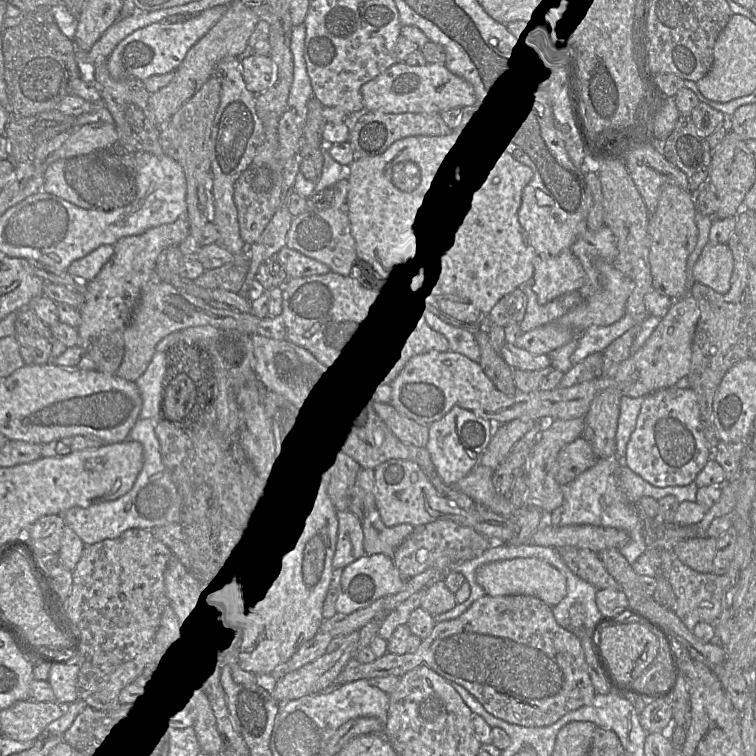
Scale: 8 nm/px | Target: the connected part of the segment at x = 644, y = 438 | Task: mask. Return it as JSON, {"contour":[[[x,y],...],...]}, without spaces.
{"contour":[[[672,386],[652,392],[644,397],[636,427],[627,443],[623,463],[634,473],[656,487],[685,486],[695,481],[712,452],[707,444],[700,421],[699,404],[694,391]]]}

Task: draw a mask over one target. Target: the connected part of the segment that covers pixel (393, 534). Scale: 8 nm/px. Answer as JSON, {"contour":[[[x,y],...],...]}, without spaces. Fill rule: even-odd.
{"contour":[[[371,509],[361,520],[363,547],[366,555],[385,554],[392,558],[398,546],[410,535],[414,526],[403,523],[392,527],[383,524],[377,509]]]}

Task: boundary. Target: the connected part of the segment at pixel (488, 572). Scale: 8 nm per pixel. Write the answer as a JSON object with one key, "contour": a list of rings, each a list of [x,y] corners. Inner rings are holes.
{"contour":[[[514,558],[483,564],[476,569],[475,578],[486,595],[533,596],[549,607],[559,604],[567,594],[567,583],[564,575],[551,564],[535,558]]]}

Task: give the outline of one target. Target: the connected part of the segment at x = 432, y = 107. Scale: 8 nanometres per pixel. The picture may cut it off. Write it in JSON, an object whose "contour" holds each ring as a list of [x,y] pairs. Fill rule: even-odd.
{"contour":[[[398,62],[361,87],[365,110],[384,113],[433,114],[457,108],[474,106],[475,94],[471,85],[450,72],[445,64],[427,63],[409,66]]]}

